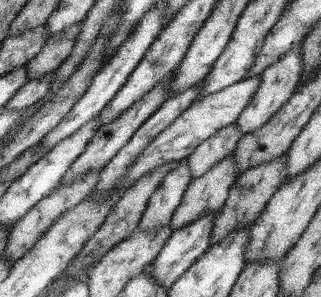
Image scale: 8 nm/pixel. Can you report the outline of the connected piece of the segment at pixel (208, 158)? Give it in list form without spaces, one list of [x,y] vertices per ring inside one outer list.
[[[234,122],[232,125],[217,131],[214,135],[212,135],[212,137],[206,139],[206,141],[203,141],[186,158],[186,162],[189,164],[190,176],[192,176],[193,179],[202,178],[202,176],[204,176],[211,167],[217,165],[219,161],[225,161],[225,159],[237,149],[238,142],[241,141],[242,136],[243,134],[239,129],[237,129],[236,122]]]

